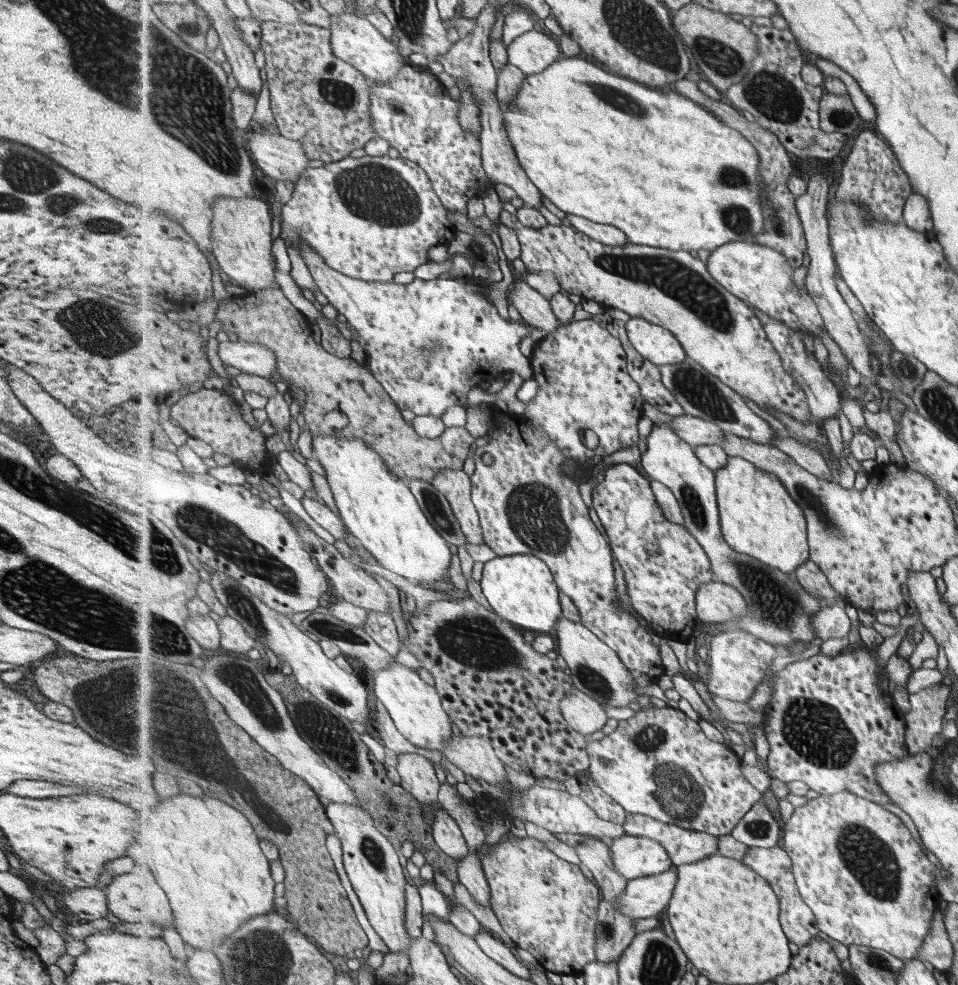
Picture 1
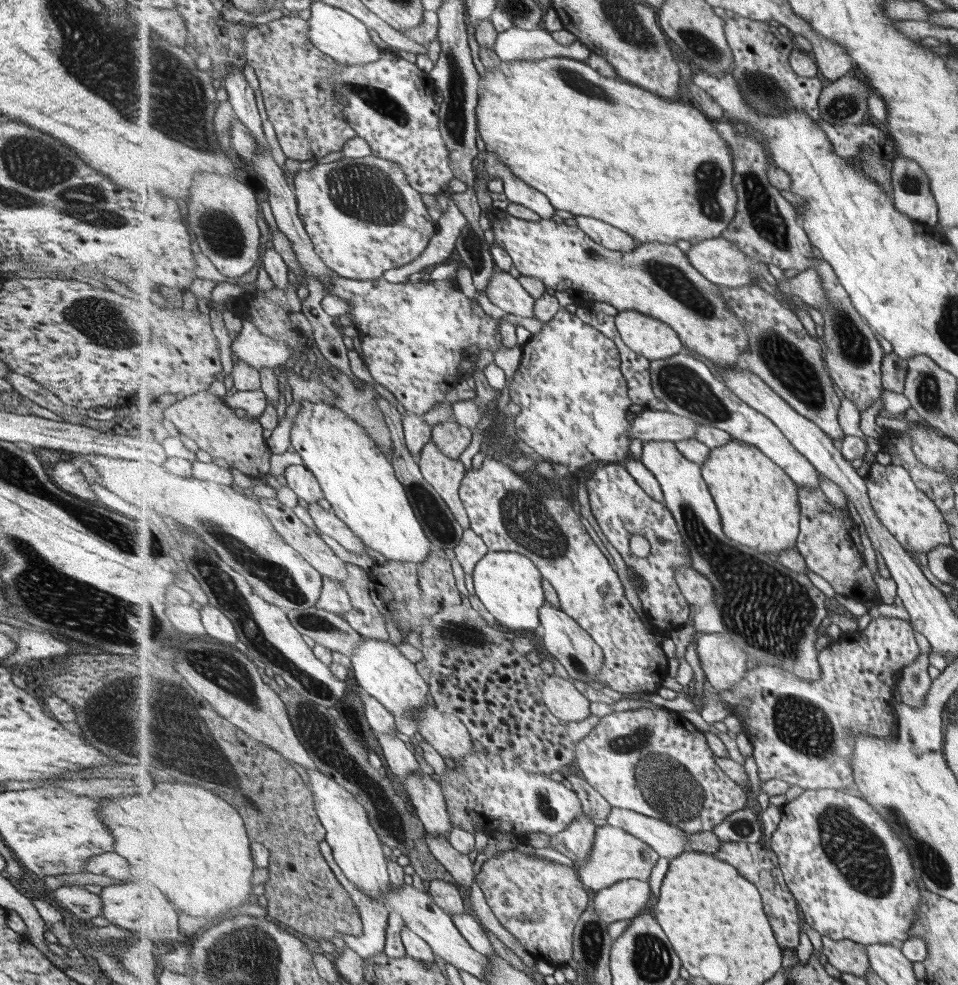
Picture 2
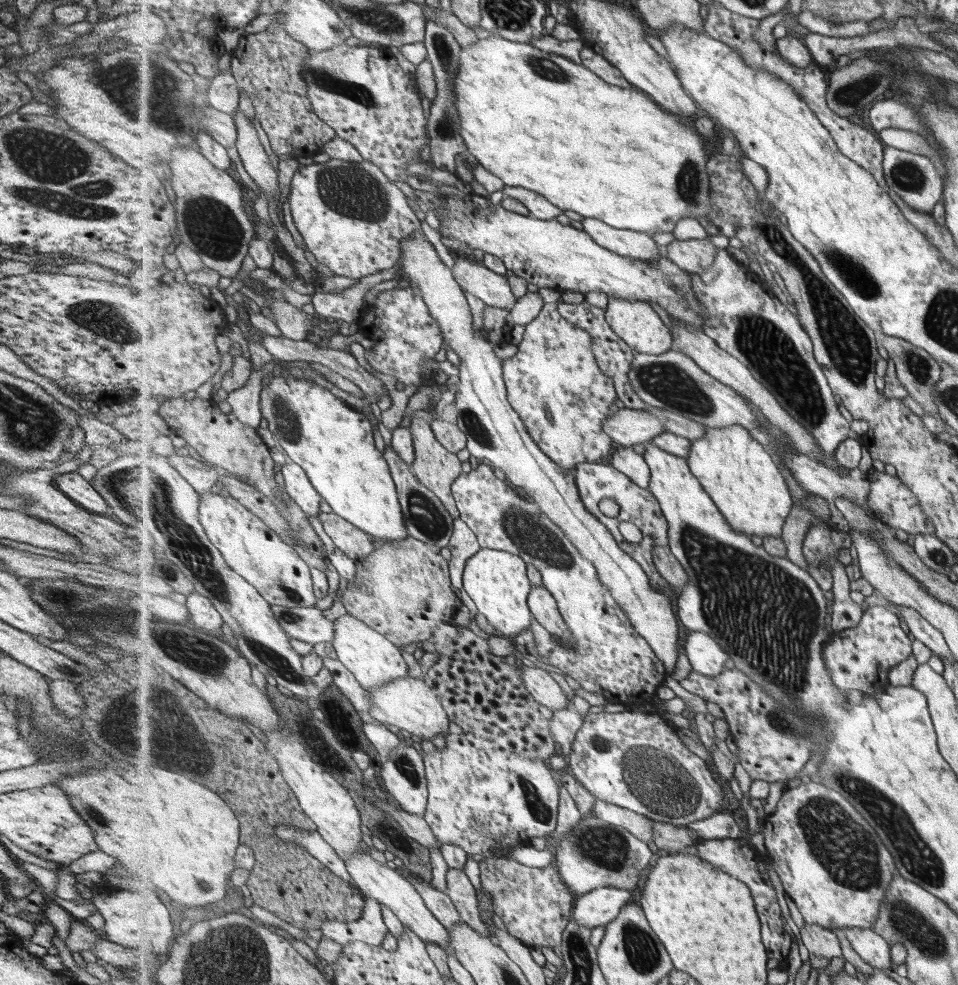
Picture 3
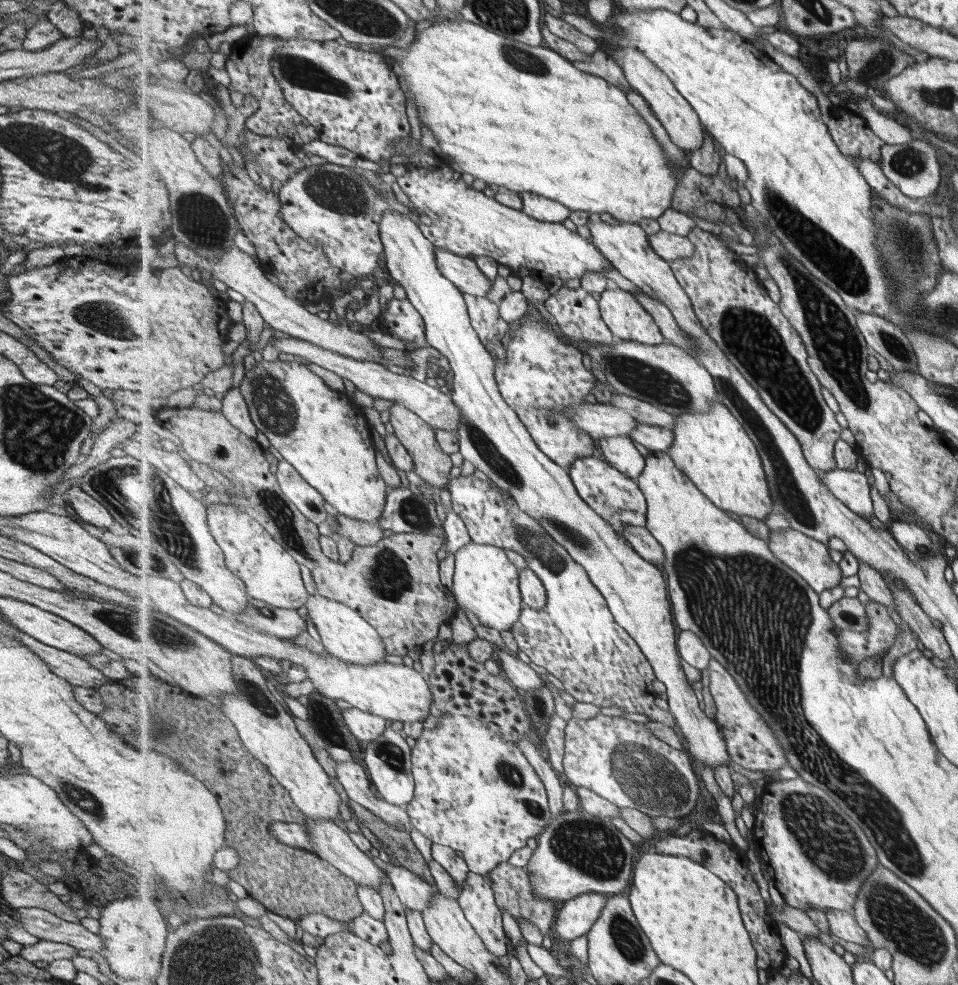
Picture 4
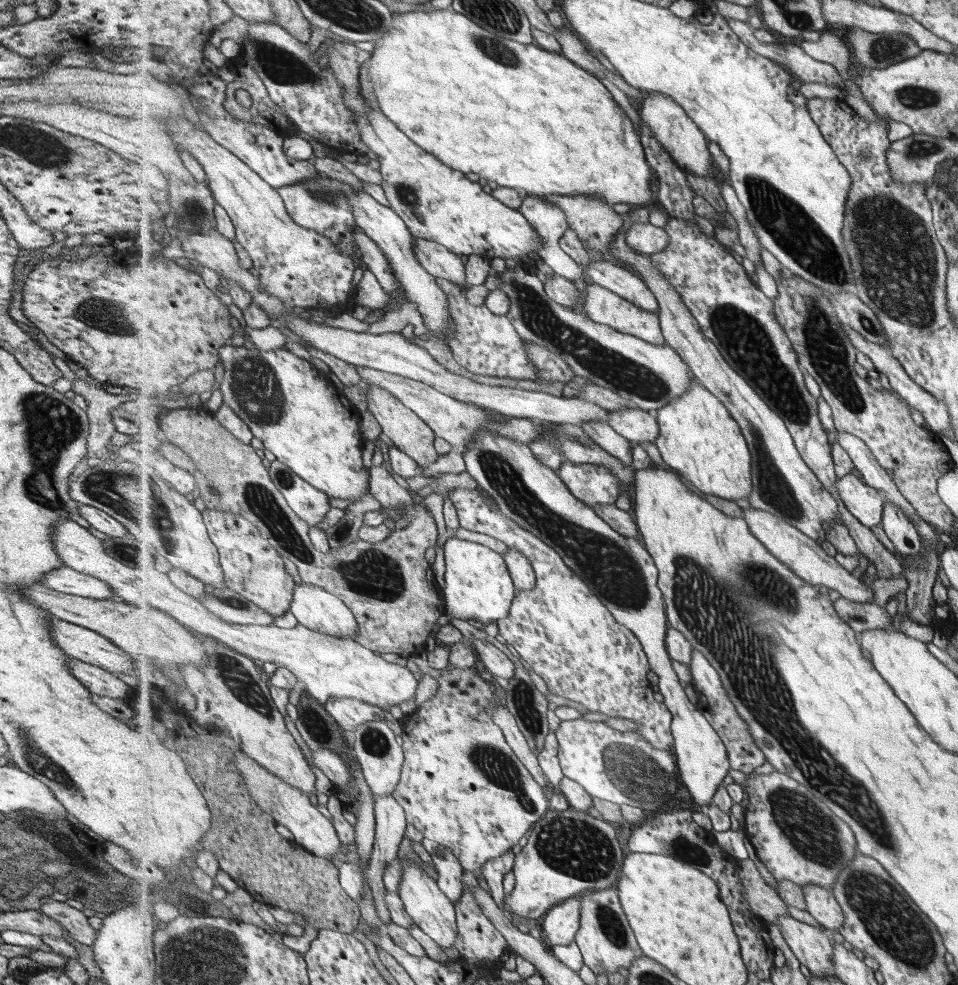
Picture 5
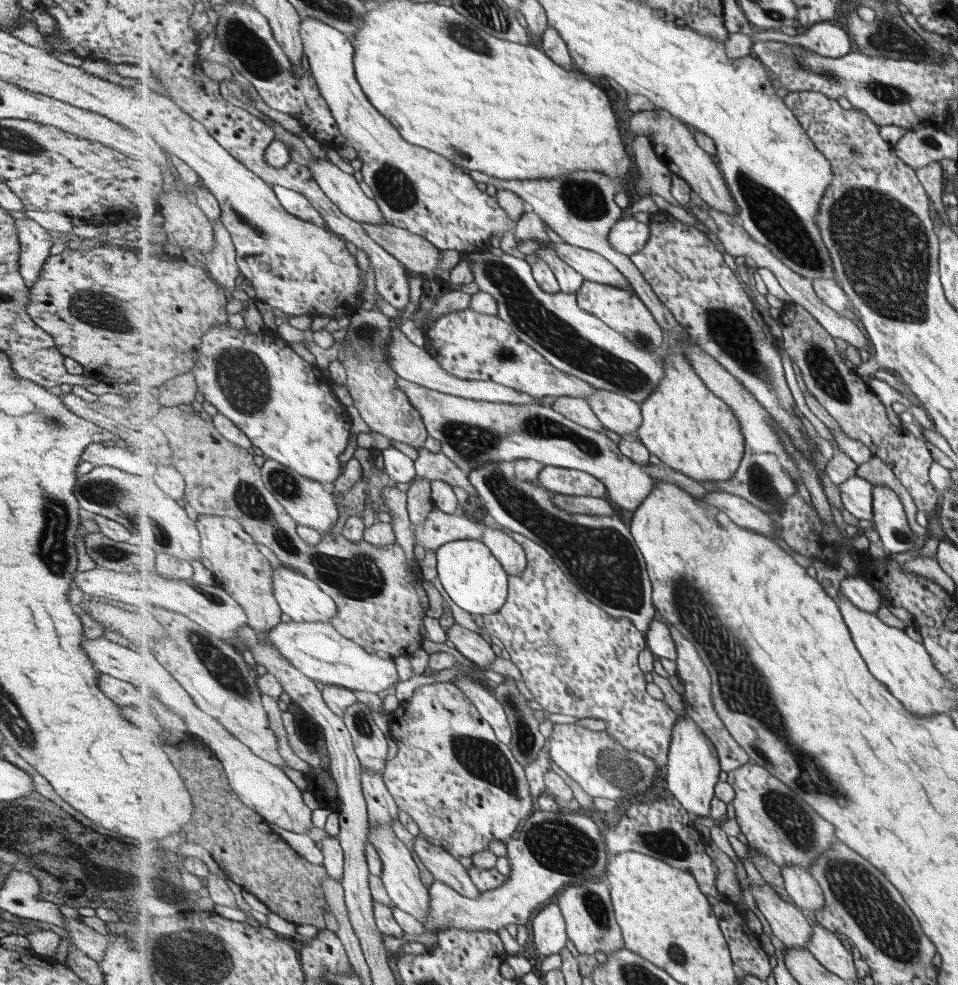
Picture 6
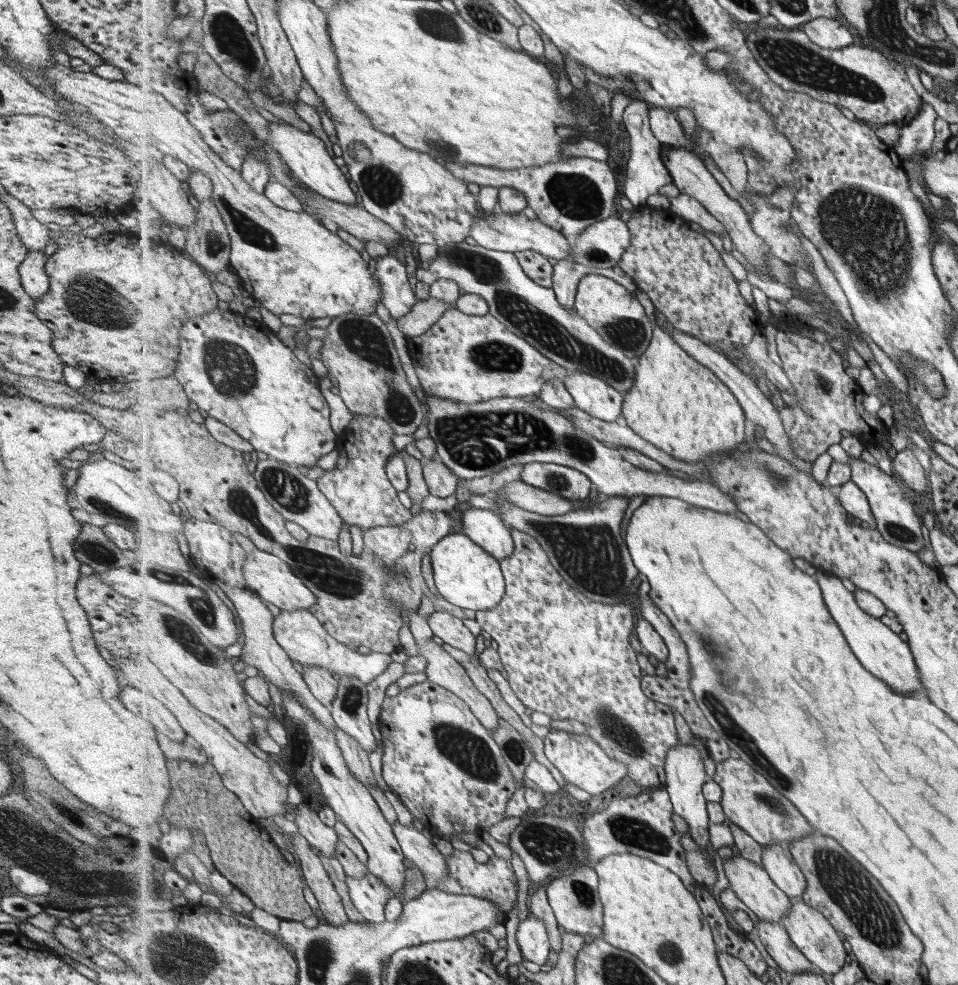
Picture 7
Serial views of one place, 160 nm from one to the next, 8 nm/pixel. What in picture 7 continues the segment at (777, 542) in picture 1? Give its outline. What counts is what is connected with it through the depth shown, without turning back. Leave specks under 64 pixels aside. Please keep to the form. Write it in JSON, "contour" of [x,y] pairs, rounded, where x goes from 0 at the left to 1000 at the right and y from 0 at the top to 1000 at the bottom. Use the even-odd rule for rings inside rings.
{"contour":[[[685,330],[677,354],[664,365],[666,368],[666,372],[664,372],[666,382],[664,382],[663,392],[657,398],[652,398],[649,422],[650,428],[656,430],[667,443],[670,443],[673,447],[680,448],[680,451],[687,453],[690,457],[697,459],[700,463],[709,467],[731,471],[732,469],[737,469],[737,467],[743,467],[745,461],[762,461],[764,457],[769,457],[772,453],[779,451],[779,431],[781,427],[779,418],[775,410],[770,407],[770,404],[741,374],[738,374],[738,371],[732,370],[729,365],[725,365],[725,362],[721,361],[720,358],[713,354],[695,335]]]}

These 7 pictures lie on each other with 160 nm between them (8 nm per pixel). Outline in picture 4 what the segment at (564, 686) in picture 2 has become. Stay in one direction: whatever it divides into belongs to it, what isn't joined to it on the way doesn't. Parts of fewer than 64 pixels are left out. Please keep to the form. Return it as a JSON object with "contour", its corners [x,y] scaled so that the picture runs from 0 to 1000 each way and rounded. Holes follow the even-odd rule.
{"contour":[[[521,660],[519,667],[523,681],[533,690],[542,701],[563,701],[567,698],[568,687],[552,676],[552,670],[546,666],[538,667],[533,662]]]}

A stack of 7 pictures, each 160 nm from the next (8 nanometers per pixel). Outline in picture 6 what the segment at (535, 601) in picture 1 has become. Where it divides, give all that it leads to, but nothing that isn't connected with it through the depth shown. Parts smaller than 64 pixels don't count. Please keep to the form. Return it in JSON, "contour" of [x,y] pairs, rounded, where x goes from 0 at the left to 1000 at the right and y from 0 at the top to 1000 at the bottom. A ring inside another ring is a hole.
{"contour":[[[474,547],[455,558],[455,569],[456,586],[476,614],[503,625],[524,619],[532,603],[533,585],[504,548]]]}

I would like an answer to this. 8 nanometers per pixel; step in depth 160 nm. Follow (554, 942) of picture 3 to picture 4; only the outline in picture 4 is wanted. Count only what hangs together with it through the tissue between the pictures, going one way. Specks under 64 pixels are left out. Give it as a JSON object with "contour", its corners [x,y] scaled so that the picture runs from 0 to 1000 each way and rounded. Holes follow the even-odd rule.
{"contour":[[[531,874],[524,875],[509,886],[518,908],[518,914],[524,924],[527,924],[539,934],[548,932],[562,941],[565,948],[571,950],[578,943],[586,917],[584,915],[564,913],[557,905],[555,885],[552,880],[541,880]]]}

